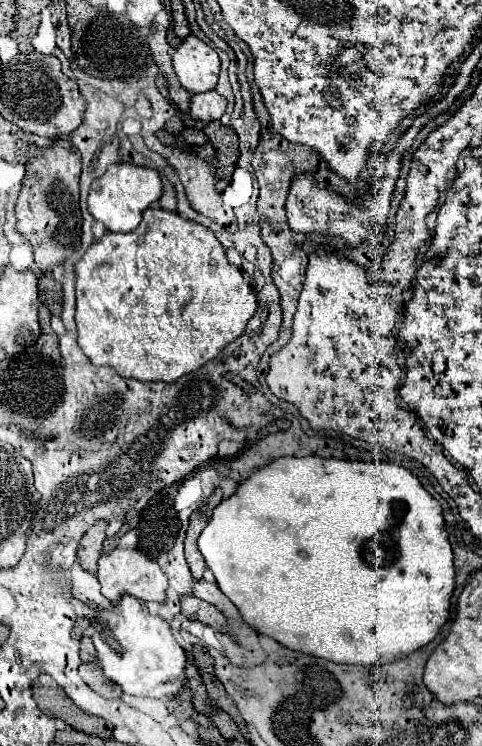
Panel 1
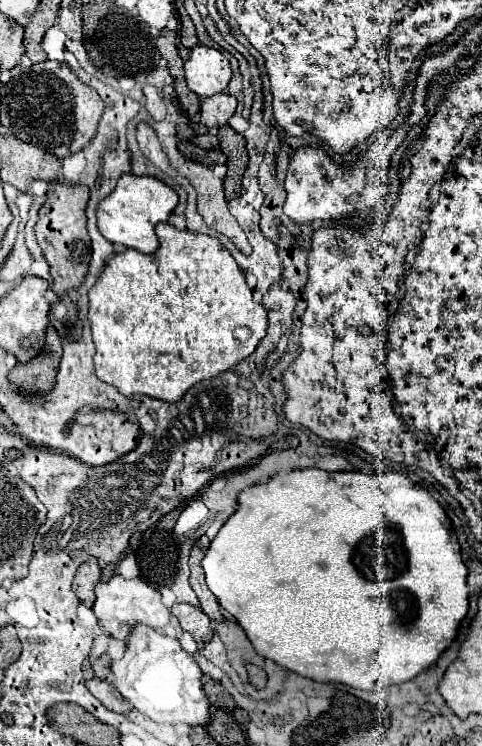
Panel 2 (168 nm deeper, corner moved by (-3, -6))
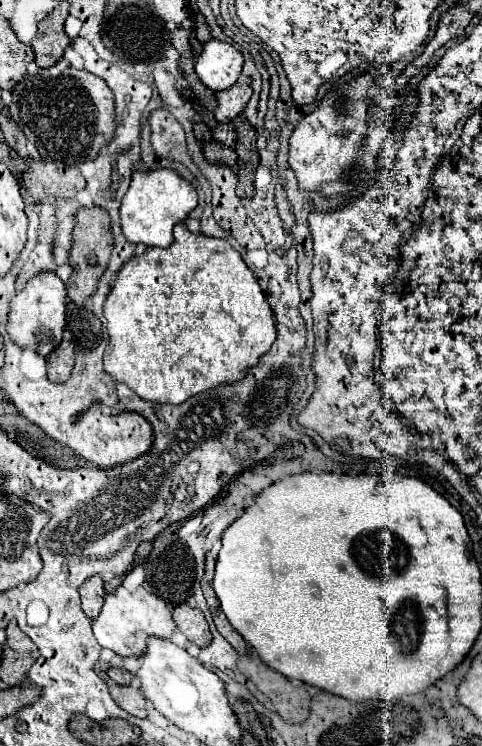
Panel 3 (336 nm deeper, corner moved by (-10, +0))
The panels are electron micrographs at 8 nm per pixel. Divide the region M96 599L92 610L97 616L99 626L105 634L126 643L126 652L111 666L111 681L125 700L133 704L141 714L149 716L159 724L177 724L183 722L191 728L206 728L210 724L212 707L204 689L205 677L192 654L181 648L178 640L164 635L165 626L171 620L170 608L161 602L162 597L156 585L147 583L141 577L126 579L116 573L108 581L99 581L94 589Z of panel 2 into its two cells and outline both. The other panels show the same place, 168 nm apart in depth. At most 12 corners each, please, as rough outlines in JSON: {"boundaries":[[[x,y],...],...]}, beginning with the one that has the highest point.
{"boundaries":[[[116,573],[99,581],[92,610],[127,643],[134,626],[171,620],[156,585]],[[134,626],[111,681],[159,724],[208,727],[205,677],[178,640]]]}

